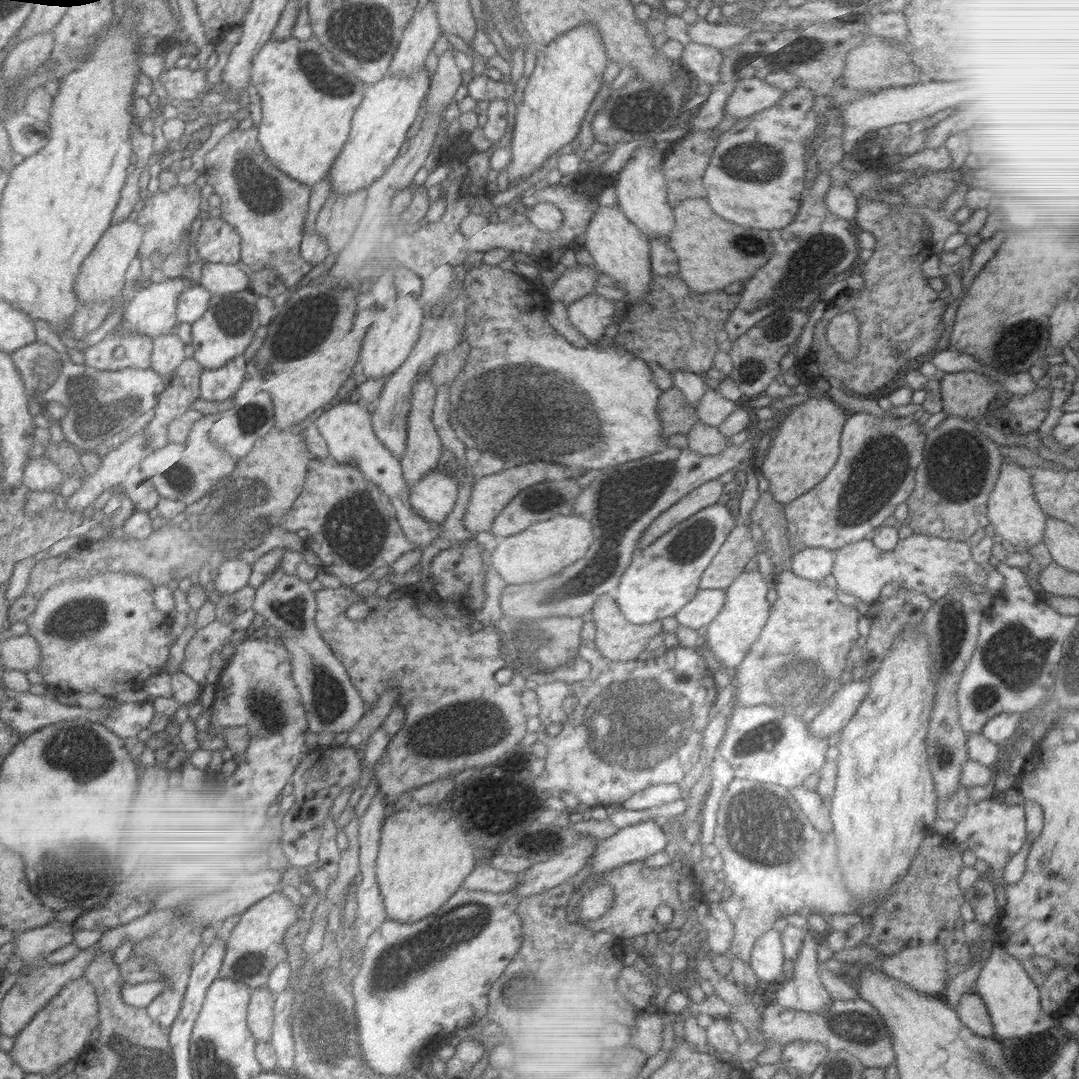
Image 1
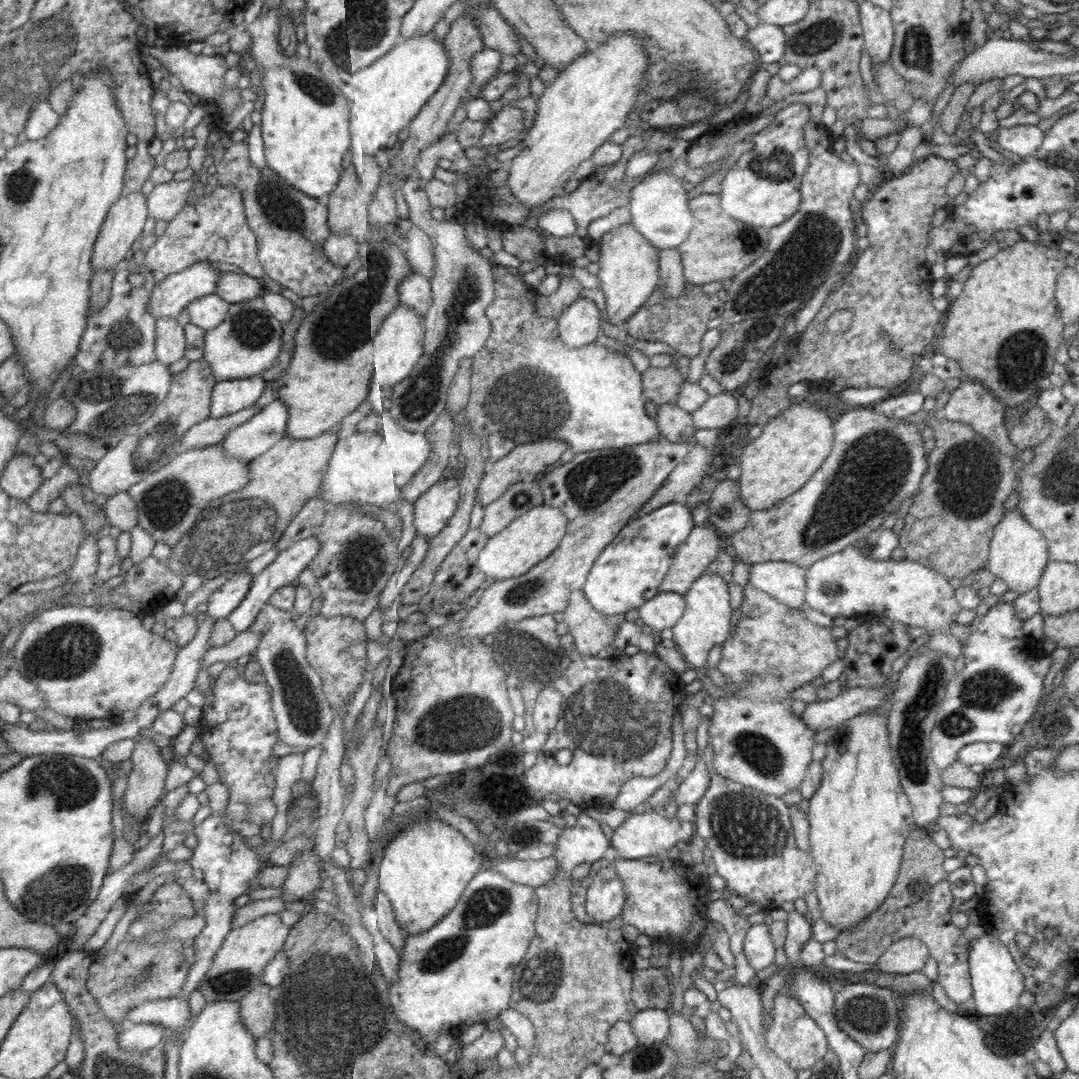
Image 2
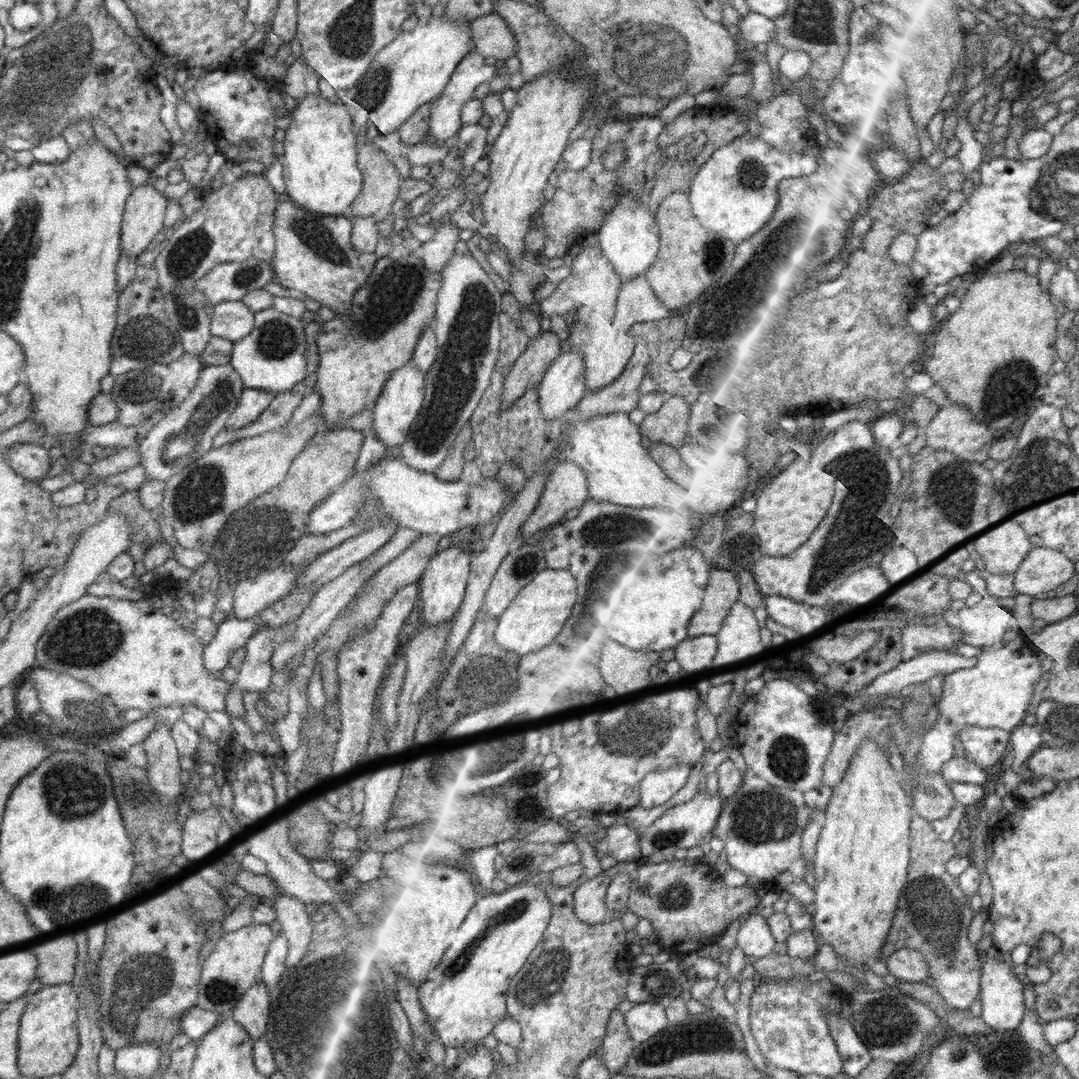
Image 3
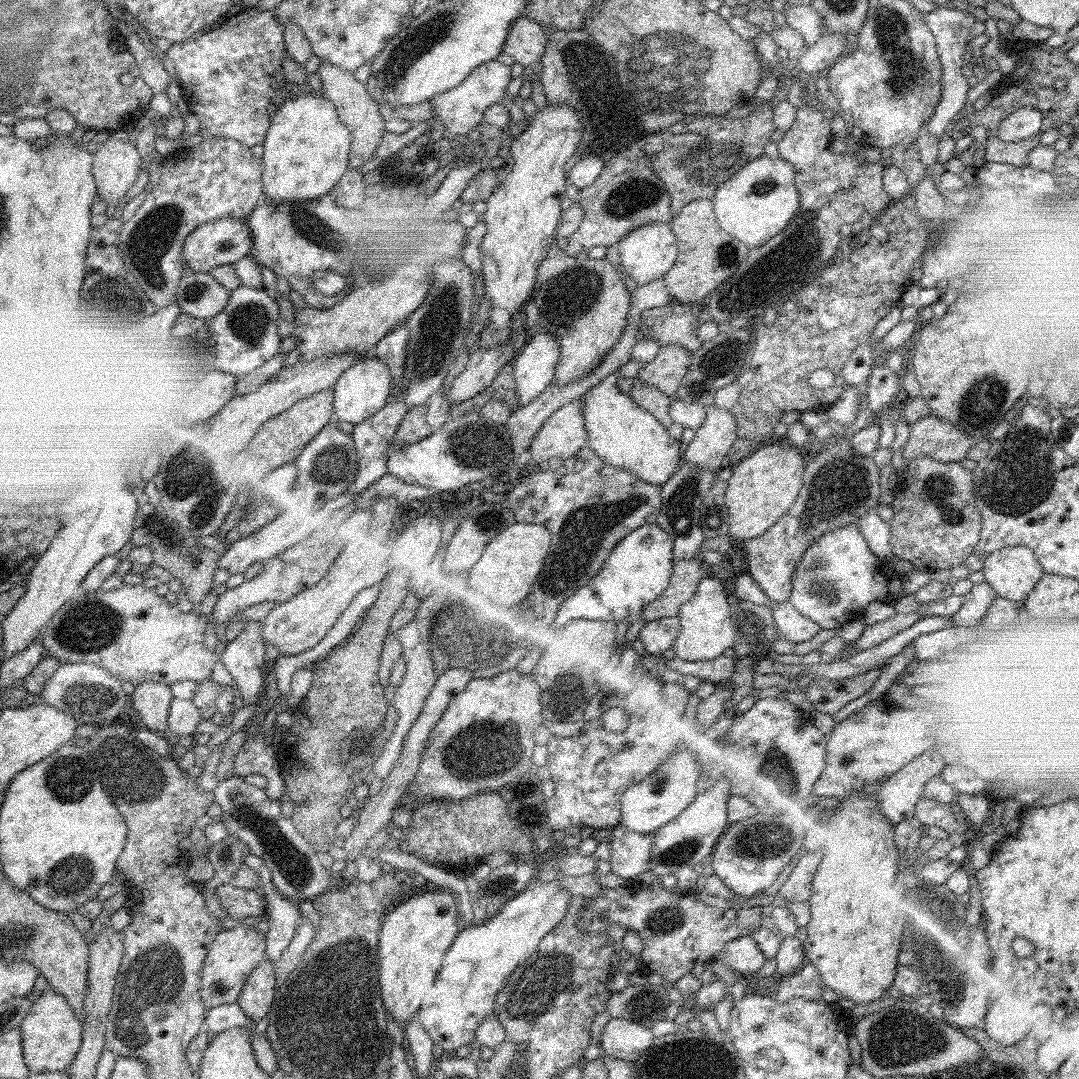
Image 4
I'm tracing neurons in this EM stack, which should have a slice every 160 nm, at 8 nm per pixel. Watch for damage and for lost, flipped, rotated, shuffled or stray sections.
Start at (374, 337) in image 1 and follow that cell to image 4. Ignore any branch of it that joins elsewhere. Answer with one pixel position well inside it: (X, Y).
(363, 390)

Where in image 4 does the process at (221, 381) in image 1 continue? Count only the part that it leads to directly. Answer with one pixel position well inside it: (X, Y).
(217, 390)

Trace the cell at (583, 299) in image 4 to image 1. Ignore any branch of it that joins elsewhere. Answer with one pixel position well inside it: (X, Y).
(617, 245)

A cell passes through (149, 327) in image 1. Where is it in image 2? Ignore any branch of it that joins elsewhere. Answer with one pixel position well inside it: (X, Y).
(169, 300)

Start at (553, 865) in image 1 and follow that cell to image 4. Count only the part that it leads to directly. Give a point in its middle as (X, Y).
(629, 852)

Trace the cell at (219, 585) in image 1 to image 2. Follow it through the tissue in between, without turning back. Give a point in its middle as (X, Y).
(224, 601)

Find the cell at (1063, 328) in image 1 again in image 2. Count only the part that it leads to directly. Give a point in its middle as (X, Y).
(1072, 299)

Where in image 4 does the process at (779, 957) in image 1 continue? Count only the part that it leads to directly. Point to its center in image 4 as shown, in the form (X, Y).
(741, 956)

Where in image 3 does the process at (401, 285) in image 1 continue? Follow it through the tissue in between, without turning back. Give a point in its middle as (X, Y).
(433, 253)

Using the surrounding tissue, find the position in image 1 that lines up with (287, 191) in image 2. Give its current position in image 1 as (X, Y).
(281, 188)

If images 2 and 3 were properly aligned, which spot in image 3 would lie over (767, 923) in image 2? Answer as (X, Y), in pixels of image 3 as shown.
(773, 918)

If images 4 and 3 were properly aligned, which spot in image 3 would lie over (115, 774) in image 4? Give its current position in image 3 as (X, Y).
(118, 794)

